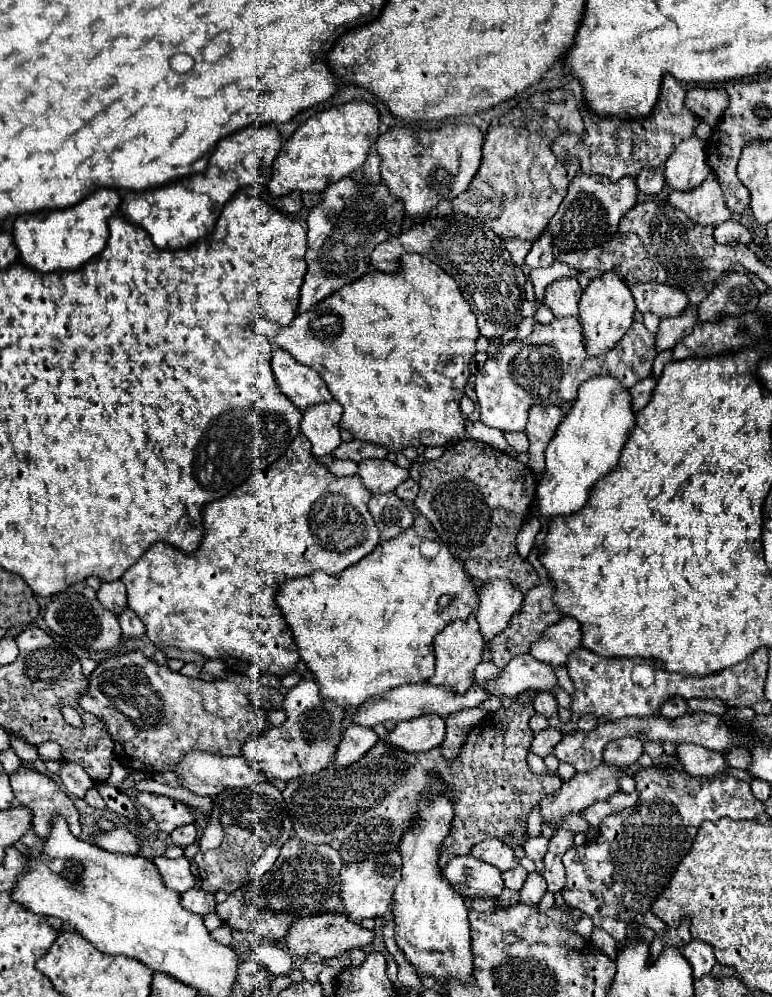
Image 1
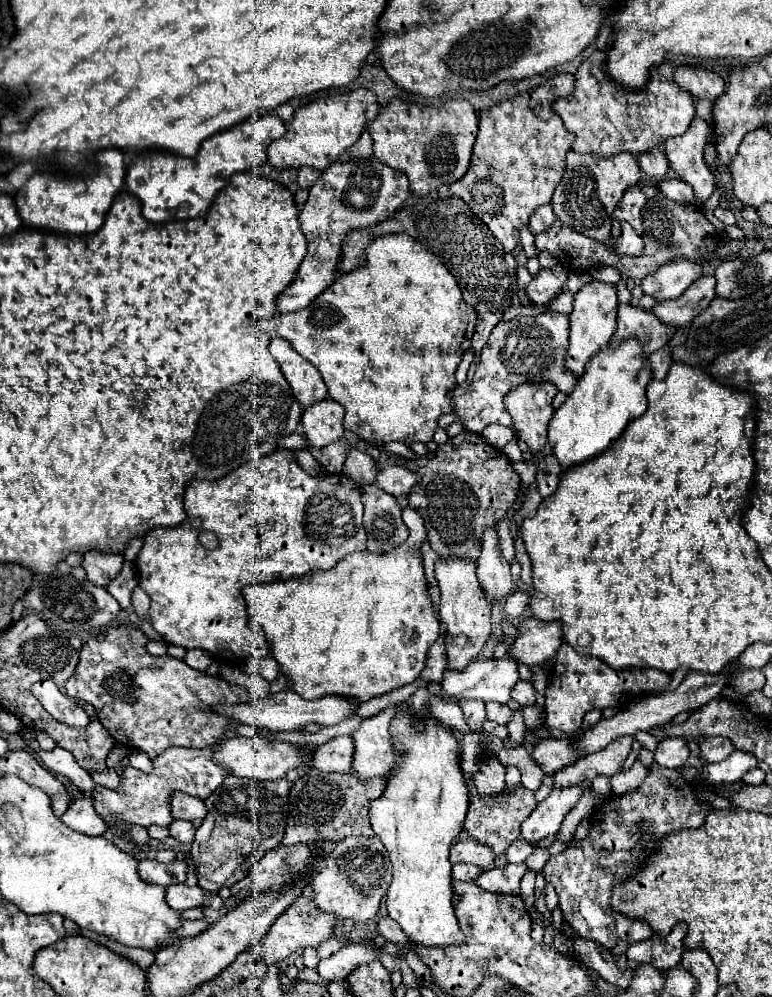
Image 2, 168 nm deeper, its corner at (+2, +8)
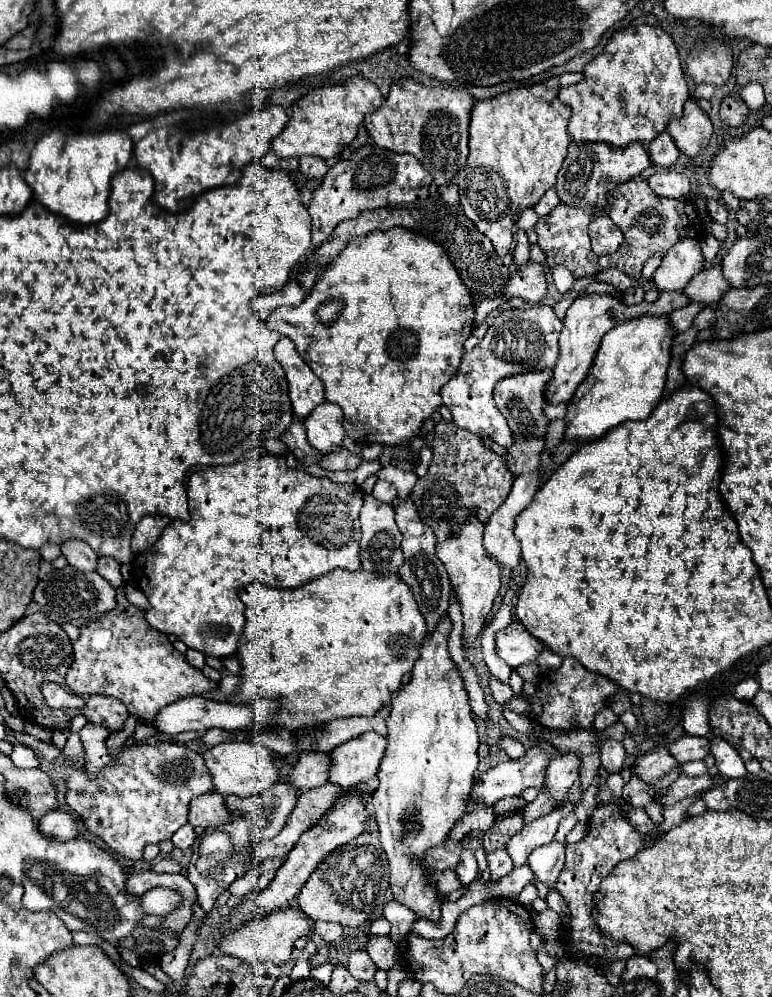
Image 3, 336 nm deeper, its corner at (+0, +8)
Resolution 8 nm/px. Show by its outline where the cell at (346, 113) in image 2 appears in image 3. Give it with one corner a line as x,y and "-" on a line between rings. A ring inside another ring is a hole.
352,77
346,83
338,85
322,85
314,87
308,95
300,97
292,105
290,121
286,123
284,131
272,139
272,151
278,157
304,157
316,155
322,159
336,157
350,141
356,137
360,123
364,121
366,113
372,113
380,107
382,93
378,87
364,79

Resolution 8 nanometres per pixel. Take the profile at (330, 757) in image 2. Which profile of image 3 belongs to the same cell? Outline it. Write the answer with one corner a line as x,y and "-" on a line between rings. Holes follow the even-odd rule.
302,753
298,763
288,771
288,783
296,791
308,791
326,783
326,769
330,769
326,753

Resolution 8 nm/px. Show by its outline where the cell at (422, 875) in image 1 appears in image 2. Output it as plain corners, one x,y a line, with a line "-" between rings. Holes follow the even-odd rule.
400,713
398,717
394,717
392,721
392,743
398,751
402,751
402,757
400,761
396,763
396,773
390,777
388,785
386,785
386,793
378,799
378,801
372,801
370,805
370,821
372,821
372,829
374,833
380,837
380,841
384,843
384,847
388,849
390,853
390,861
392,861
392,867
394,867
394,877
392,877
392,883
388,887
388,895
386,895
386,907
388,907
388,917
392,921
396,921
400,925
400,929
410,937
410,941
414,945
458,945
458,943
464,943
466,941
466,935
460,931
460,925
458,925
458,919
456,919
456,911
454,911
454,905
452,905
452,895
454,895
454,889
452,889
452,865
448,861
448,849
454,841
454,837
462,831
462,823
464,823
464,817
466,817
466,809
468,809
468,787
466,787
466,779
464,779
464,773
458,765
458,741
454,739
454,735
444,727
440,725
438,721
434,719
428,719
424,717
426,721
426,729
424,731
416,731
410,727
410,719
408,719
408,713

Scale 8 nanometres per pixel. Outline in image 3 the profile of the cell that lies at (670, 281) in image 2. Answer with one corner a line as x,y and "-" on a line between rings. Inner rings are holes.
686,237
662,257
662,265
656,269
652,279
660,291
682,291
702,267
704,255
698,241

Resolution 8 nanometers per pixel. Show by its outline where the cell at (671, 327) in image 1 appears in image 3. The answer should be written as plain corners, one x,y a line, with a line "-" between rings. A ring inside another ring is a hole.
712,265
708,269
702,269
700,273
694,275
694,279
690,279
686,293
692,301
696,303
704,303
704,305
716,305
720,301
720,297
730,291
730,283
728,279
722,275
720,265

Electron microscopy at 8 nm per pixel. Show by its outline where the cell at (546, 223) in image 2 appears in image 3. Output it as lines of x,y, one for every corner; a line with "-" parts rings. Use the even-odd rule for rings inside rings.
552,187
552,189
548,189
548,191
542,195
542,199
538,201
538,205
536,205
534,209
536,209
538,217
546,217
546,215
552,213
552,209
554,209
558,203
560,203
560,199
558,199
558,195
556,195
556,189

